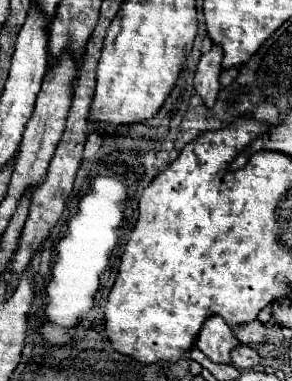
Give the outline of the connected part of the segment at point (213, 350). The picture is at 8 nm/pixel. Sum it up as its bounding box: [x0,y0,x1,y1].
[195,316,239,364]

